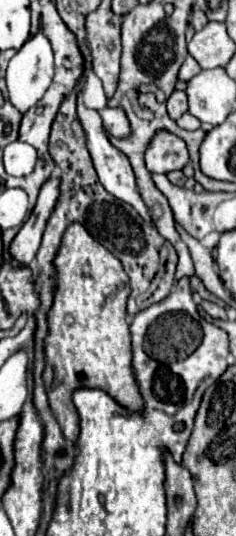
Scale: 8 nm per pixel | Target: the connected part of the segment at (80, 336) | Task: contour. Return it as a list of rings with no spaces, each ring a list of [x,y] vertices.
[[[72,223],[62,239],[62,247],[54,259],[58,291],[54,297],[54,305],[48,313],[50,333],[46,337],[46,369],[44,383],[50,407],[62,427],[66,439],[76,443],[80,435],[80,417],[76,407],[72,405],[72,393],[76,389],[104,389],[118,405],[124,405],[132,413],[144,411],[144,399],[140,397],[140,389],[136,385],[136,377],[132,373],[132,345],[130,345],[130,329],[126,321],[126,301],[130,295],[130,281],[122,263],[98,241],[90,237],[90,233],[80,225]]]

